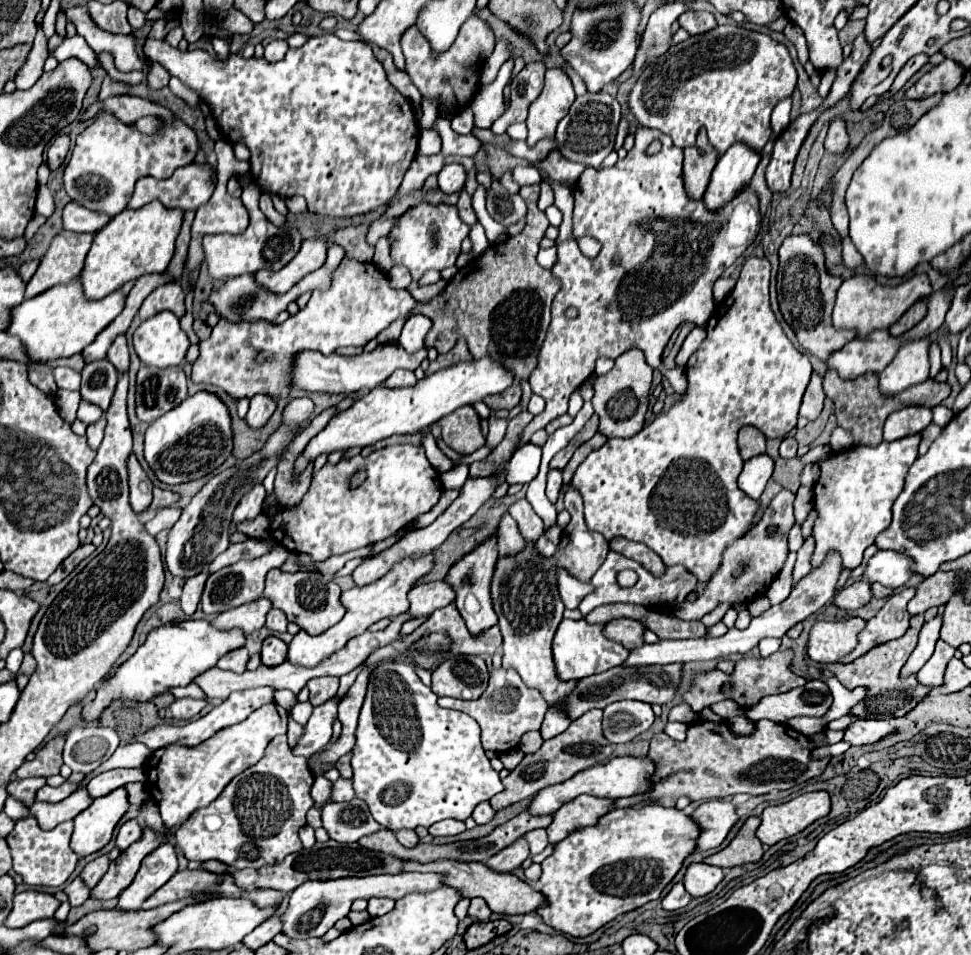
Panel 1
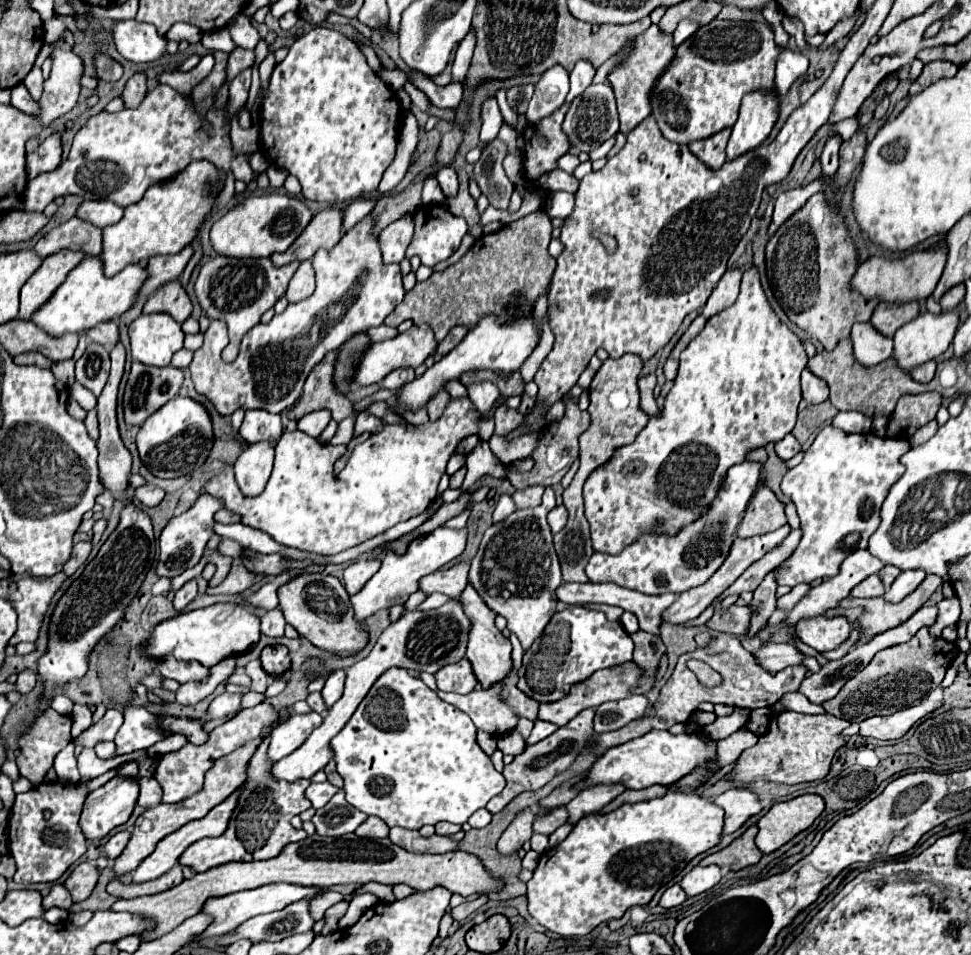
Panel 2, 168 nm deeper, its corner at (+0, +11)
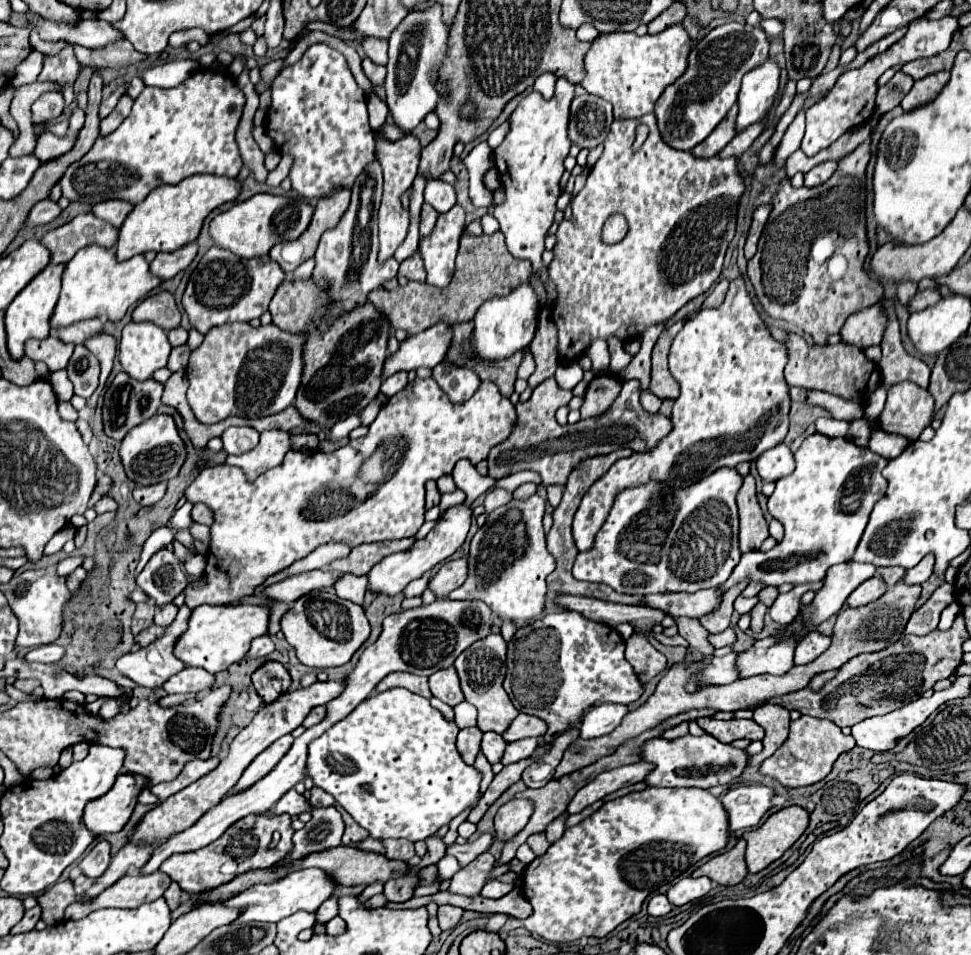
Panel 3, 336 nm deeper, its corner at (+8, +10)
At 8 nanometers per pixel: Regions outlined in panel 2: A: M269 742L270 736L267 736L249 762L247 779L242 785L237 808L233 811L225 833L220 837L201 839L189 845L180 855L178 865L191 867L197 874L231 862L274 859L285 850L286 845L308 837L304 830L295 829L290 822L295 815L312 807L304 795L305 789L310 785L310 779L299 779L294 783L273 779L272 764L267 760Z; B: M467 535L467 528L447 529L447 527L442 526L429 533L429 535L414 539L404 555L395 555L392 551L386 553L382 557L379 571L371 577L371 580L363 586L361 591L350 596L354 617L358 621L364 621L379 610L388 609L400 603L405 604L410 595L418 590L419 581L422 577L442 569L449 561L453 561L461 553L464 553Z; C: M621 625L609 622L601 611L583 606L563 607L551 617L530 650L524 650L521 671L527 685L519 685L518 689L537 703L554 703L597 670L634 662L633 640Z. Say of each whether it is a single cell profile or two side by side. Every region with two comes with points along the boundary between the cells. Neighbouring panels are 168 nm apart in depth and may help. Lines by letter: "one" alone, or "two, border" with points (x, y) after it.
A: one
B: one
C: one

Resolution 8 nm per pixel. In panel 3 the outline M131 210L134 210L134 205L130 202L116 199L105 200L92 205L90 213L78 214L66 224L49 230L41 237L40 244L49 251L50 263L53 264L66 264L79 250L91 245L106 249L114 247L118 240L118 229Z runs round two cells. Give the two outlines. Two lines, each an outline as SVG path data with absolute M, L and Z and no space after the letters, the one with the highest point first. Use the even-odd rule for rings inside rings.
M112 199L92 205L90 213L107 222L108 225L119 229L131 210L134 210L134 205L130 202Z
M86 213L49 230L41 237L40 244L49 251L50 263L66 264L82 248L96 245L108 249L114 247L117 240L117 228Z

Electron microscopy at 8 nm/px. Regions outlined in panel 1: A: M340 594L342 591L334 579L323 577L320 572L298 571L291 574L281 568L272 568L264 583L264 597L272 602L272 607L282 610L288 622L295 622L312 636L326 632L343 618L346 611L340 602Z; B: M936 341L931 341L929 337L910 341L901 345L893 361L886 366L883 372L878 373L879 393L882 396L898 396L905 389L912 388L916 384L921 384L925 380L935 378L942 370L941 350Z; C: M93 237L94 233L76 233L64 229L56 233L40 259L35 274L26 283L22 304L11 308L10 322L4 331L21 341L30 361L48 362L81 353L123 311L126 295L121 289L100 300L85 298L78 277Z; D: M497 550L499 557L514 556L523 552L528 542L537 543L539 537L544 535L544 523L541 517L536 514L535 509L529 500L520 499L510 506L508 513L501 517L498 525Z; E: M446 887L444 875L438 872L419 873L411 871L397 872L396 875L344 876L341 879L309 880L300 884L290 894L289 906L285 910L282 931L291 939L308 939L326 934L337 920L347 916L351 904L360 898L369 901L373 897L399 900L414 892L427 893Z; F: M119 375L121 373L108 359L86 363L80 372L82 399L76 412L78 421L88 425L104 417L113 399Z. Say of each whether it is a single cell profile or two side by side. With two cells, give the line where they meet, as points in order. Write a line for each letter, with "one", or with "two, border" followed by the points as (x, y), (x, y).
A: one
B: two, border (931, 341), (928, 349), (930, 376)
C: two, border (77, 279), (52, 285), (45, 291), (24, 299)
D: two, border (507, 513), (516, 522), (520, 534), (527, 542)
E: one
F: two, border (81, 399), (94, 403), (104, 412)

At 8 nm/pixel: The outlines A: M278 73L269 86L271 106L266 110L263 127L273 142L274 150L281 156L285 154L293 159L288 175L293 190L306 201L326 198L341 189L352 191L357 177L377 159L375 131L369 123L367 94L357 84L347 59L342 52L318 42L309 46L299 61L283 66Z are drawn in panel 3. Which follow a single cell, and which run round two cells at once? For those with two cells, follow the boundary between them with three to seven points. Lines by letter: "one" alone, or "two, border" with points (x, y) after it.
A: one

